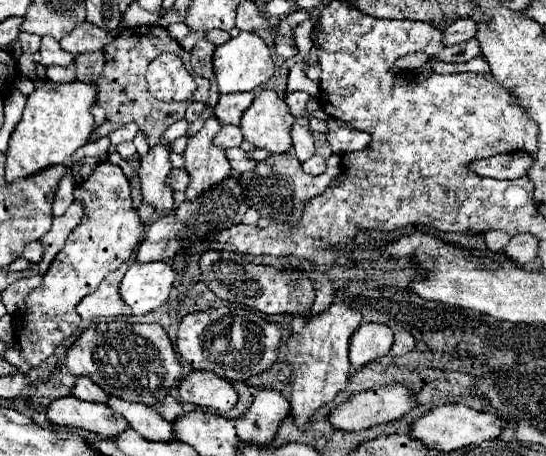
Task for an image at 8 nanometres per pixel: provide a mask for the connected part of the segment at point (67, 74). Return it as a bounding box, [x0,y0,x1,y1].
[45,61,75,83]

